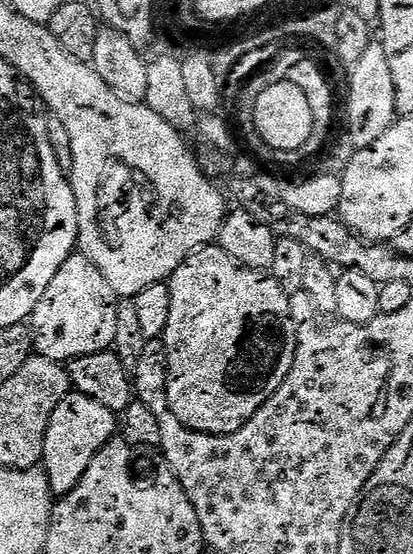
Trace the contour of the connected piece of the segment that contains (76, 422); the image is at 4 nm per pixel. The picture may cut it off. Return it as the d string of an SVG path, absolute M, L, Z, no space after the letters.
M69 392L54 408L54 416L50 416L50 428L46 428L42 469L48 477L53 495L69 494L86 476L86 468L90 468L90 460L98 456L98 452L106 443L111 442L118 434L118 418L106 404L98 404L98 400L90 400L90 396Z

